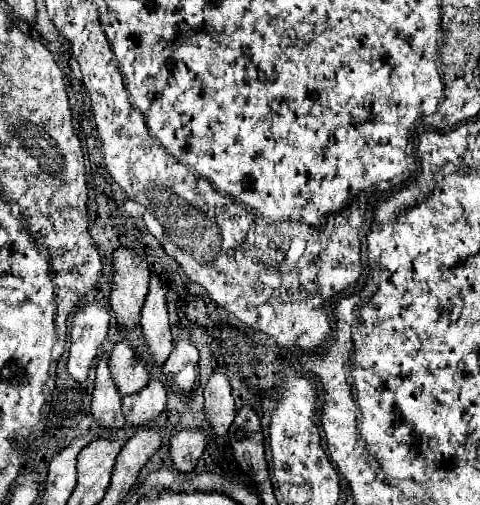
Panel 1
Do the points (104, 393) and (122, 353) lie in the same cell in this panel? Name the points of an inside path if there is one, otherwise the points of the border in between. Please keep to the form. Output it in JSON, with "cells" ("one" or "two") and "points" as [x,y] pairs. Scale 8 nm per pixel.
{"cells":"two","points":[[112,348],[110,355],[111,376],[114,378],[115,384],[118,386],[119,389],[119,394],[121,394],[122,397]]}

